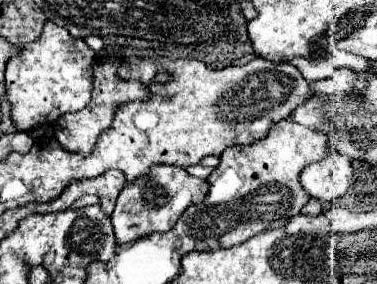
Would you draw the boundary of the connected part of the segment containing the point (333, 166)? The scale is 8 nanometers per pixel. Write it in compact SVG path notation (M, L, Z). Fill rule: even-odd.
M330 150L324 160L314 162L302 170L300 184L312 198L320 202L330 204L342 198L352 184L350 158L342 156L336 150Z

